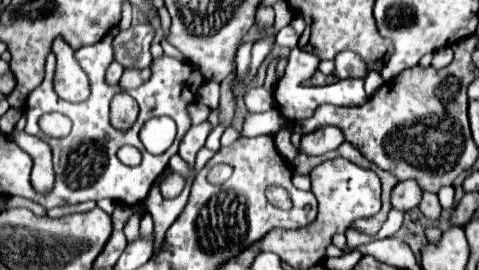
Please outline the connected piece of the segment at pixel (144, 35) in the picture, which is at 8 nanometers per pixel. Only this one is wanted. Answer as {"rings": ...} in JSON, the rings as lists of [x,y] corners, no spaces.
{"rings":[[[150,24],[130,26],[126,32],[118,32],[114,38],[114,60],[118,60],[124,68],[146,68],[152,62],[150,42],[154,38],[154,30]]]}

